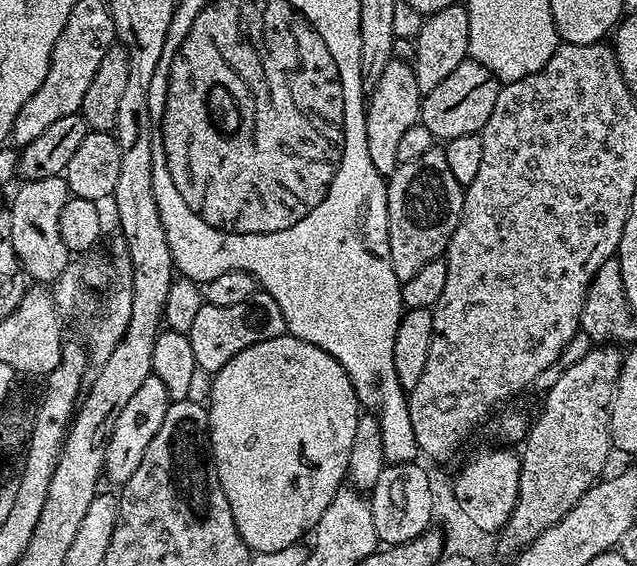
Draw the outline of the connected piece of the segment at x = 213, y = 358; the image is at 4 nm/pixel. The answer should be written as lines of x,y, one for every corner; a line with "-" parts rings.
263,290
257,291
247,302
239,302
236,306
211,306
202,303
188,333
191,342
191,354
195,354
197,367
216,374
235,358
235,354
243,354
247,346
255,346
259,342
271,342
271,338
286,335
287,329
283,312
271,294

